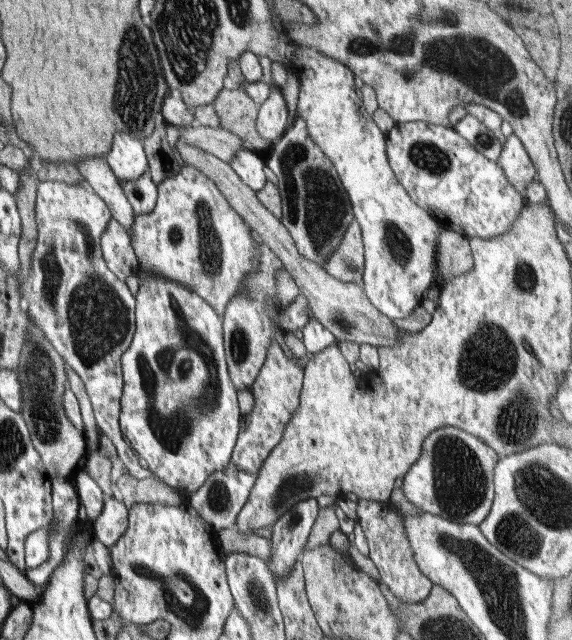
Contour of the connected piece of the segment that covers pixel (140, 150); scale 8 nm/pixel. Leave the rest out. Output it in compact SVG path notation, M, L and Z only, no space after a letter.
M125 133L114 135L112 148L107 153L107 162L119 182L136 180L149 170L143 141Z

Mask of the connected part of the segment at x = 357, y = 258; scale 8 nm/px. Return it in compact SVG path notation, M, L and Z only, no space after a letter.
M354 220L348 225L340 245L326 259L324 269L342 282L361 284L364 265L362 230L360 224Z

